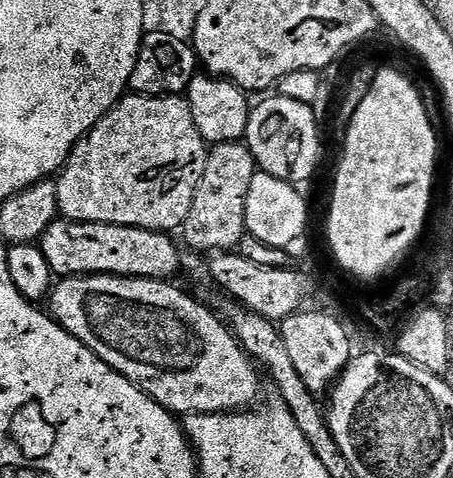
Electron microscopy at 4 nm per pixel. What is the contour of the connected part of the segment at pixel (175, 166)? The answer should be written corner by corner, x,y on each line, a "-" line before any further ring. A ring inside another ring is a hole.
128,94
120,99
116,107
107,114
91,132
71,150
66,165
57,176
55,188
62,218
76,223
115,223
118,227
140,227
146,231
162,231
175,233
182,228
185,217
189,217
189,209
193,205
193,197
197,193
197,185
205,173
205,161
209,144
197,133
197,125
193,125
193,113
189,109
186,98
177,95
136,95

